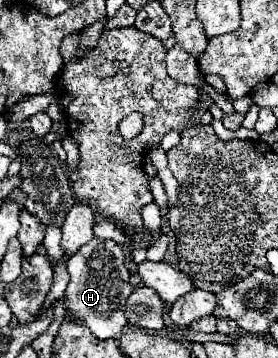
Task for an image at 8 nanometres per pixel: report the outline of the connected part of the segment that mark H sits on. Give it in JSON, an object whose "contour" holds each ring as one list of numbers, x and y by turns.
{"contour":[[93,236,85,246,81,246,67,262,67,270,71,274,69,286,65,290,67,312,71,318,81,318,87,328,97,338,115,338,127,324,125,318,125,302,131,294,129,270,123,262,123,252,117,242]]}

